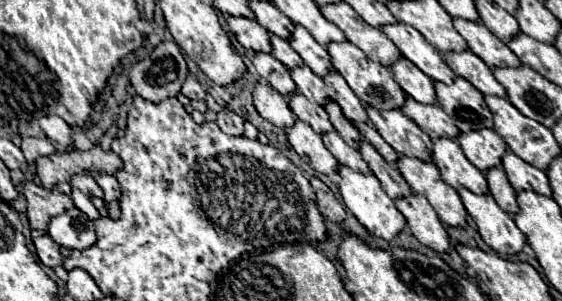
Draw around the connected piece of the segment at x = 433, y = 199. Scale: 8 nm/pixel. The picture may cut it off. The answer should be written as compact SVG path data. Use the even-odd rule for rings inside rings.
M402 156L398 160L398 170L416 194L426 196L442 222L454 228L466 226L468 212L458 192L440 178L440 170L434 164Z

